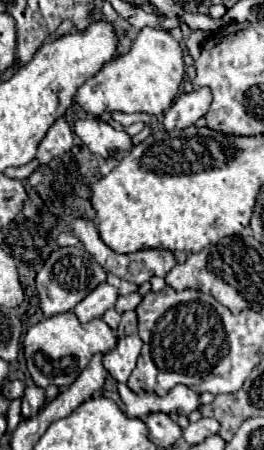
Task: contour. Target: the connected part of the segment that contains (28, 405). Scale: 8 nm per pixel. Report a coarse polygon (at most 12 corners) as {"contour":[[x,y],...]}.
{"contour":[[27,386],[22,397],[23,420],[45,404],[45,390]]}

